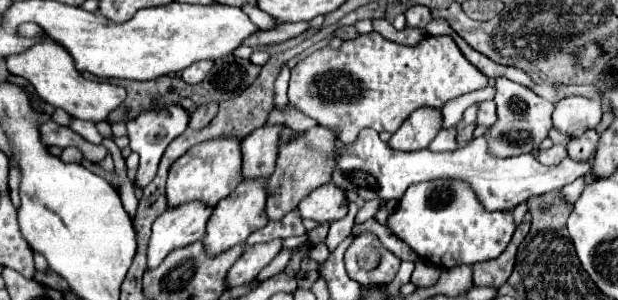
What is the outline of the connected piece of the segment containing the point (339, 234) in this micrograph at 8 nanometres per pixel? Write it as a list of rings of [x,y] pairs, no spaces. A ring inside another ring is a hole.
[[[350,203],[346,217],[335,221],[330,225],[329,232],[325,240],[325,244],[328,247],[329,252],[334,251],[334,249],[350,235],[354,225],[354,217],[358,210],[359,208],[355,203]]]

